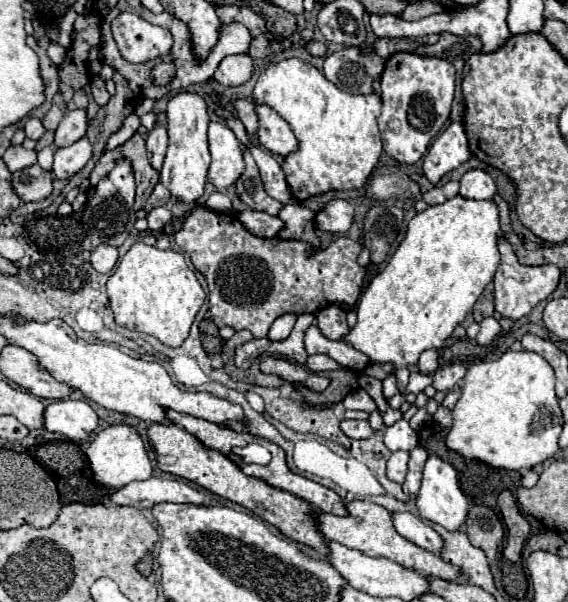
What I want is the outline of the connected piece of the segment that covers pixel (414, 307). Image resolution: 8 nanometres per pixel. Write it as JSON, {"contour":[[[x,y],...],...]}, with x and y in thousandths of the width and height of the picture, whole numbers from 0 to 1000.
{"contour":[[[799,326],[782,339],[754,342],[746,352],[732,355],[718,369],[715,395],[704,402],[701,415],[687,429],[676,452],[669,452],[630,498],[627,522],[630,535],[606,561],[609,571],[641,585],[651,601],[690,601],[697,608],[699,643],[706,654],[720,635],[718,605],[732,605],[736,591],[757,578],[778,578],[796,558],[799,545],[820,528],[820,522],[838,505],[842,492],[856,472],[870,462],[880,439],[877,419],[877,382],[880,352],[870,332],[827,332],[817,326]]]}

